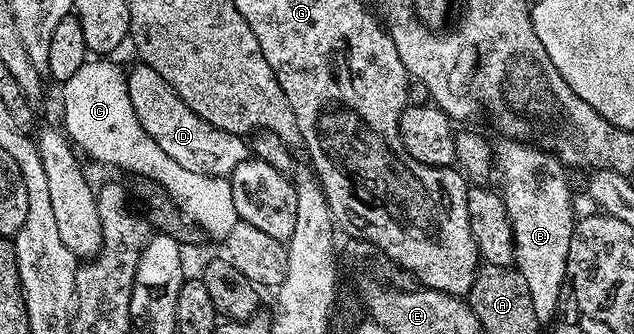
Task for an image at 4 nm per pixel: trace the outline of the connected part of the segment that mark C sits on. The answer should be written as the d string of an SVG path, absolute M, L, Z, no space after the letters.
M87 59L80 67L80 71L76 71L72 79L61 82L60 86L64 95L65 108L63 126L71 142L83 154L86 152L88 156L95 157L106 165L119 165L124 171L137 175L138 161L130 161L130 113L134 108L130 98L128 77L124 69L122 73L121 67L113 65L110 59Z

